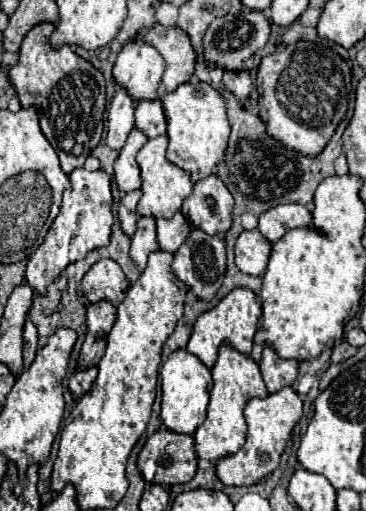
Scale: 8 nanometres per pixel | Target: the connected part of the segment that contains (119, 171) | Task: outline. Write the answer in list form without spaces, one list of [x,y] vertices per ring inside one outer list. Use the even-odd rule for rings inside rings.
[[[133,128],[123,150],[119,152],[119,158],[115,162],[115,184],[121,192],[131,192],[141,188],[141,176],[139,176],[139,166],[135,162],[135,156],[145,142],[147,136],[137,128]]]

